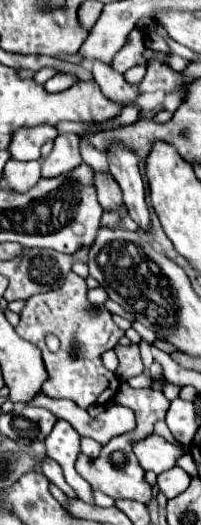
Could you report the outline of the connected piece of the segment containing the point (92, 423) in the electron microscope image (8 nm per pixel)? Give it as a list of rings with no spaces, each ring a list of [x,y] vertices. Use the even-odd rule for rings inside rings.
[[[39,394],[39,398],[29,404],[51,410],[59,418],[67,420],[81,436],[93,438],[99,444],[107,444],[111,438],[131,432],[135,428],[135,412],[115,400],[97,418],[91,418],[83,408],[75,406],[75,402],[71,400],[51,400],[45,394]]]

